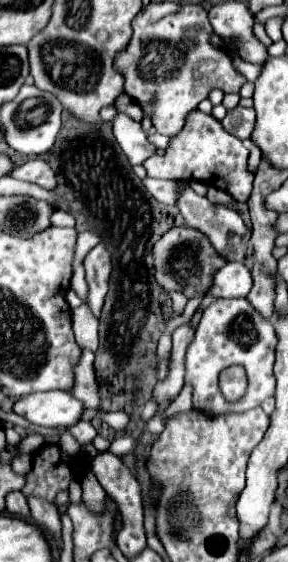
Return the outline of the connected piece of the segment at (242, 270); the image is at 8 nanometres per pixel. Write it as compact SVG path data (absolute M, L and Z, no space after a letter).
M227 262L223 268L219 268L219 272L215 272L213 276L213 284L209 288L209 292L205 294L200 308L193 315L190 326L196 329L201 319L203 310L215 300L215 298L245 298L247 292L253 286L253 278L251 278L251 268L249 264L243 262Z

